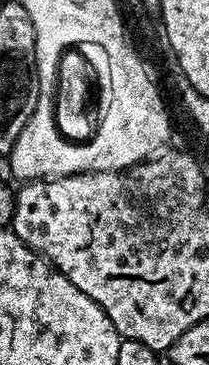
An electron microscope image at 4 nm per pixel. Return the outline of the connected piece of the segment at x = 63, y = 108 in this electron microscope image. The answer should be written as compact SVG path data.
M66 45L61 49L55 64L54 95L49 98L49 110L55 132L65 134L65 144L85 146L85 142L97 139L97 120L105 114L108 91L107 68L93 64L83 52L77 52L77 46Z

